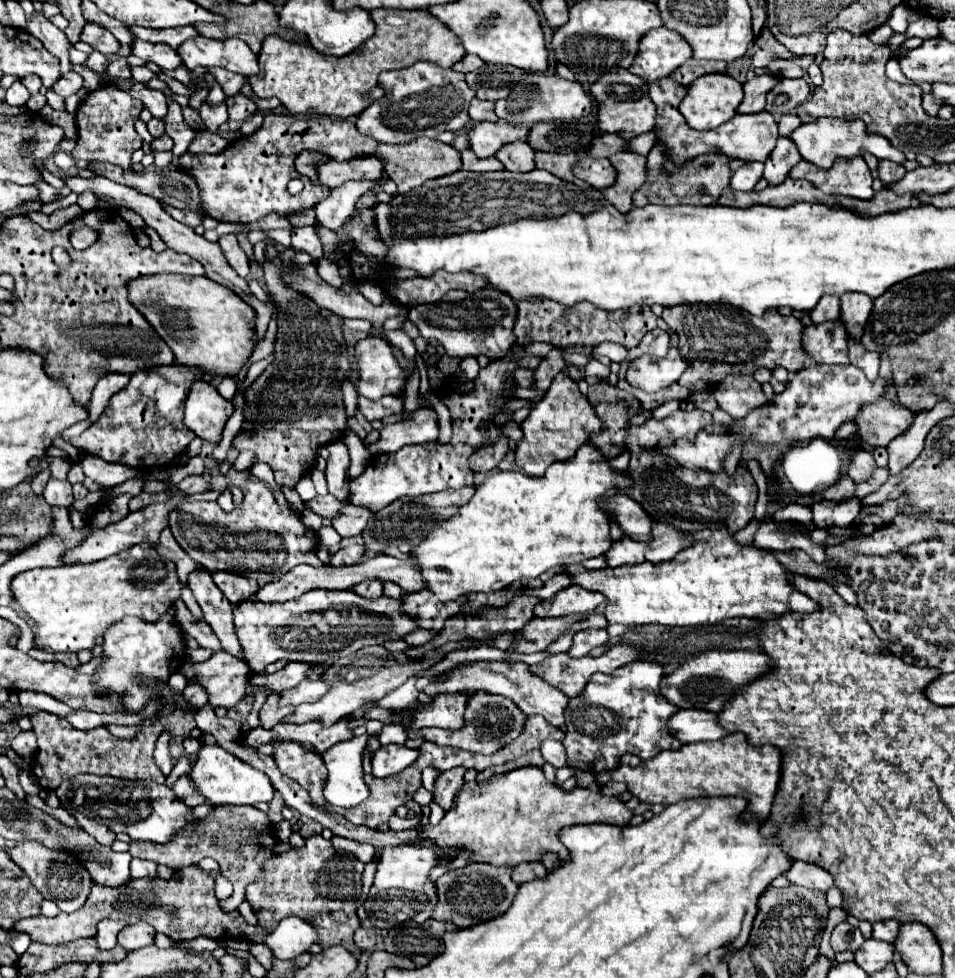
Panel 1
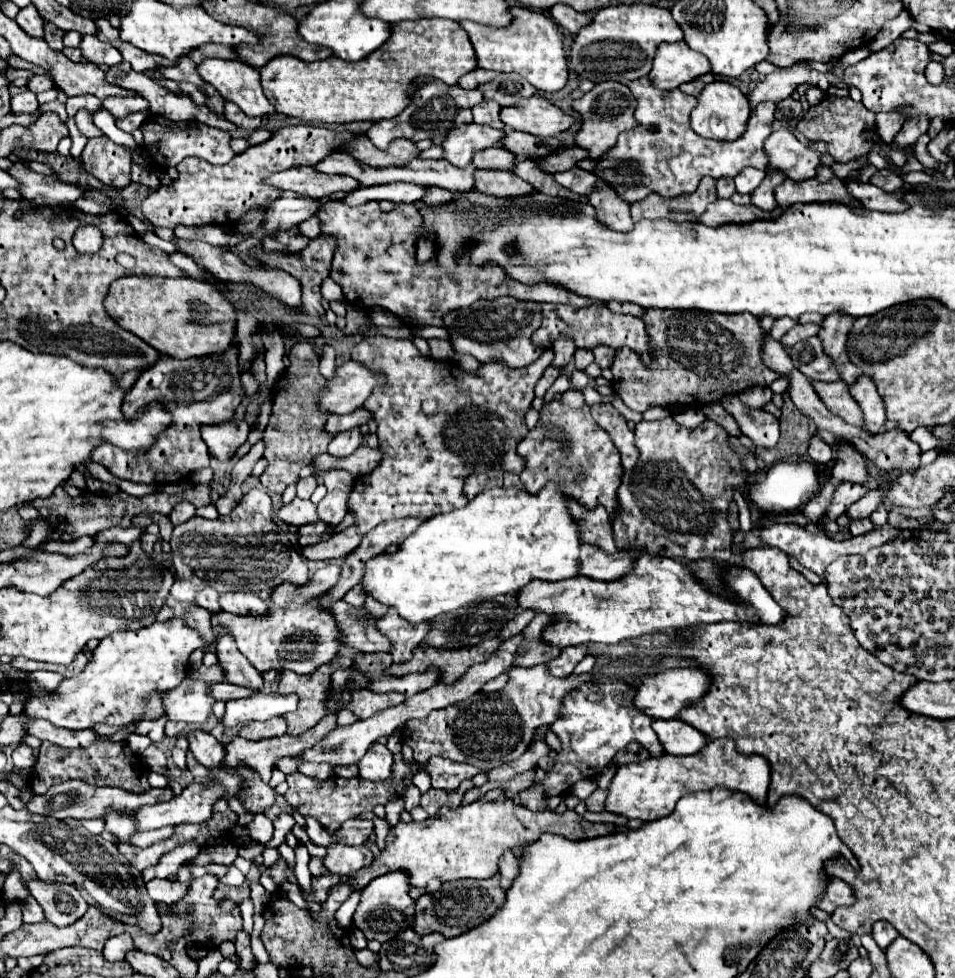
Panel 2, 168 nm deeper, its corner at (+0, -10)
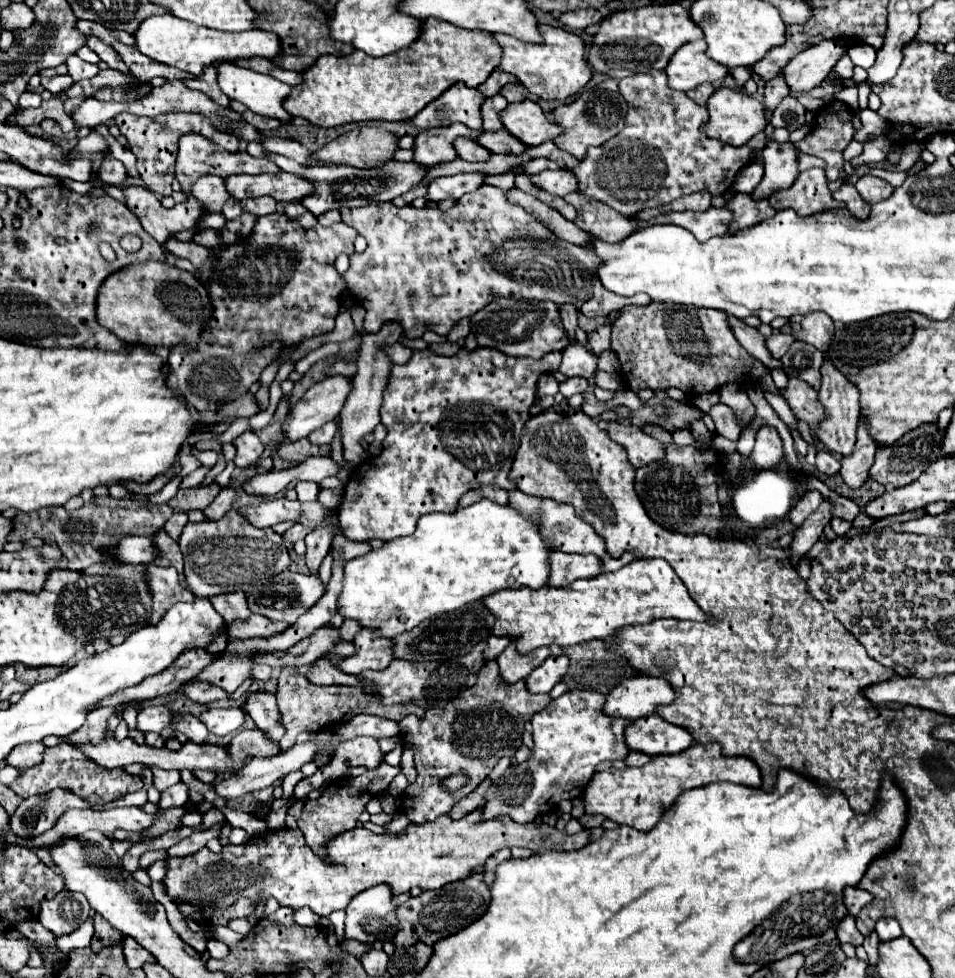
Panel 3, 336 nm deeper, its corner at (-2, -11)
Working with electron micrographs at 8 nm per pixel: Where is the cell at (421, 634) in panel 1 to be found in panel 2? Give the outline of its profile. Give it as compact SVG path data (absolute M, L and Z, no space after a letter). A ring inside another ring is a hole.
M336 600L332 602L330 612L338 622L340 640L346 646L352 646L362 652L390 652L392 644L376 628L378 618L368 616L364 608L358 608L358 614L352 614L346 600Z

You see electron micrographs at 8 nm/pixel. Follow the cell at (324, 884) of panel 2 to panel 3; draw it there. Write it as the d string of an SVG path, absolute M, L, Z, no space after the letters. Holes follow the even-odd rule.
M480 809L472 811L470 815L462 817L460 821L454 821L448 815L440 815L434 821L428 821L424 825L408 825L402 833L396 833L396 835L392 835L392 833L376 835L364 827L360 827L360 829L356 827L356 829L344 831L344 833L336 835L334 839L330 839L326 845L324 857L320 857L318 853L314 853L308 847L300 829L282 827L282 829L258 835L242 845L226 845L226 847L222 847L220 853L212 853L210 849L204 847L196 855L178 857L178 859L172 857L166 863L166 875L164 875L162 883L164 883L164 889L172 901L190 903L190 905L196 905L198 909L214 907L214 905L220 909L226 909L226 907L234 905L240 897L248 897L258 907L262 899L274 897L282 907L292 907L294 911L300 907L310 907L316 915L326 917L336 909L346 909L346 905L350 903L350 899L354 895L358 895L360 891L364 891L368 887L380 885L380 883L390 885L392 895L406 893L412 887L440 889L446 883L464 879L464 875L468 875L474 867L484 867L486 859L490 855L494 855L496 851L500 851L502 847L528 847L534 853L550 851L550 849L574 851L574 849L582 849L590 839L586 829L576 833L576 835L566 835L564 831L556 831L554 827L540 825L538 827L540 843L524 843L524 825L512 823L512 819L492 819L492 821L482 821L482 823L478 819L480 819Z

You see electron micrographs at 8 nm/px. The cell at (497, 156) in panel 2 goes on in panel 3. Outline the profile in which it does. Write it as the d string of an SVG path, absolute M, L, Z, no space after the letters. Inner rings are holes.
M458 137L458 139L454 139L454 147L456 147L458 157L464 159L464 161L486 161L490 157L490 151L484 149L484 147L480 147L472 139Z

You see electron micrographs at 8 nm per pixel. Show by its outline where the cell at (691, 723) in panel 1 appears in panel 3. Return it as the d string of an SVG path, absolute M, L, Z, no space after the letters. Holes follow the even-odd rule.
M648 715L628 723L624 729L624 743L630 751L648 755L680 753L692 745L692 735L672 723L666 723L660 715Z

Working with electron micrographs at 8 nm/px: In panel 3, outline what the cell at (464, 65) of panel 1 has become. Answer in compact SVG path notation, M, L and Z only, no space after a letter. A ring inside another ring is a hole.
M498 67L498 69L492 71L488 81L478 87L478 91L482 91L486 97L490 97L490 95L496 95L506 83L512 83L512 81L516 81L516 79L512 75L508 75L508 73L504 73L504 71L500 71L500 67Z

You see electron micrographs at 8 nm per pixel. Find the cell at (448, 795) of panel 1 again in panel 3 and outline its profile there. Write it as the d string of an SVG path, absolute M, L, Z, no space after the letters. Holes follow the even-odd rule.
M510 643L496 661L486 661L482 665L482 669L478 671L476 685L460 693L460 697L452 699L452 703L448 703L444 709L428 711L424 717L408 715L402 721L398 721L402 745L414 749L418 767L416 781L410 783L400 795L400 811L404 807L404 813L412 823L420 825L436 819L438 815L448 813L460 797L474 791L490 775L500 757L514 757L514 745L520 745L524 723L530 721L534 713L538 713L550 703L550 695L530 693L526 689L526 683L520 681L526 679L528 673L540 661L544 661L540 657L540 649L520 655L516 651L516 645ZM498 667L500 679L504 683L500 683L498 679ZM458 771L466 771L468 783L458 793L446 793L442 781L450 775L456 775Z

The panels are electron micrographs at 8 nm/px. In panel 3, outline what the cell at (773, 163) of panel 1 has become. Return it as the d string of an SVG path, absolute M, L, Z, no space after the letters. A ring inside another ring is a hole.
M740 195L726 203L726 209L732 211L732 223L728 225L728 233L738 233L742 229L748 229L764 219L770 219L776 211L768 205L768 201L754 201L750 195Z

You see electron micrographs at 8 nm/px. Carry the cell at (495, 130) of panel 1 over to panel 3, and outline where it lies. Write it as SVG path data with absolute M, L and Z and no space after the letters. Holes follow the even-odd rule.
M462 123L420 131L414 137L414 161L424 165L454 161L456 151L452 147L452 139L456 137L476 139L476 135L480 135L480 131L468 131L468 127L464 127Z

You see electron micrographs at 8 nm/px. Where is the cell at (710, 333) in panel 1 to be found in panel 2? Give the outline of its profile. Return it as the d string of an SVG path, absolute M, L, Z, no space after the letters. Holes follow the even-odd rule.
M648 310L642 318L646 322L652 340L652 366L642 366L638 354L632 350L616 350L614 358L614 392L634 412L646 412L662 406L704 406L720 400L728 394L740 394L752 386L770 386L780 374L770 370L762 360L762 346L766 332L760 328L760 320L754 314L702 314L702 310Z

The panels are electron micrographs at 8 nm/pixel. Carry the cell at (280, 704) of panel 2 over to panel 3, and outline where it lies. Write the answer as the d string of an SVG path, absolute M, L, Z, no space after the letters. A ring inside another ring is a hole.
M208 709L198 717L212 735L228 735L242 727L244 709Z

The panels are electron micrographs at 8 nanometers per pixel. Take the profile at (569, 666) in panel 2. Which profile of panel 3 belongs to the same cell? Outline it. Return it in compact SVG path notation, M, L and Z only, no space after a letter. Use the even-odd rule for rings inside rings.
M552 655L540 667L536 667L526 677L526 687L532 693L550 693L550 689L562 679L564 671L568 669L568 657Z

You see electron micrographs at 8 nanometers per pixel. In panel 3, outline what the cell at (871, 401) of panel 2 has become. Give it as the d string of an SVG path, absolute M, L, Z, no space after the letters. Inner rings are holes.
M860 421L856 449L852 451L852 455L842 459L842 469L840 469L840 477L850 489L858 489L866 483L866 479L870 477L868 471L874 463L874 453L876 453L876 443L872 443L872 437L866 431L866 423Z

